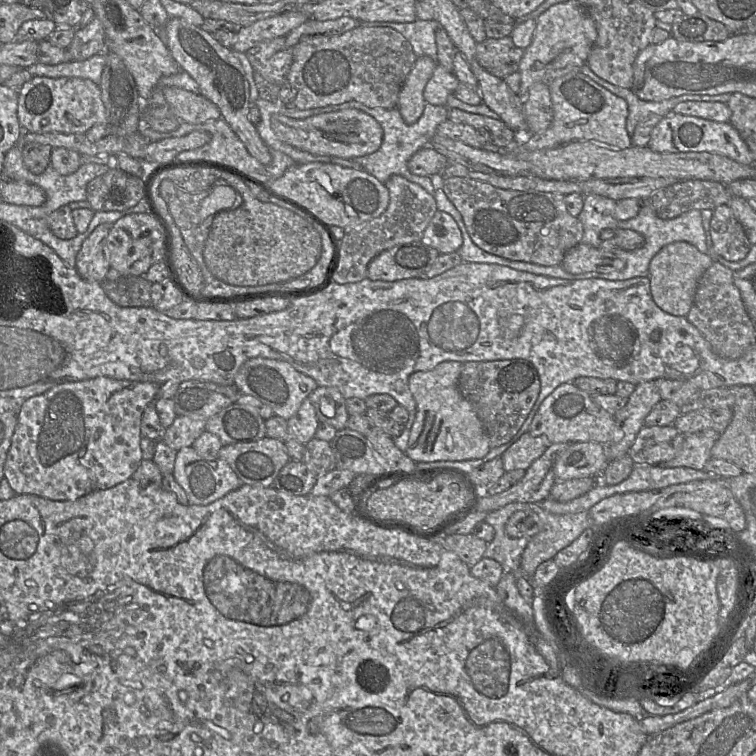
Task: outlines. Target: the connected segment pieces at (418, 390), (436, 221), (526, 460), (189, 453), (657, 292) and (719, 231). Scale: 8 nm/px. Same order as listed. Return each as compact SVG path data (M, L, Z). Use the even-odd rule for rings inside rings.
M445 361L430 371L417 371L409 376L417 413L405 454L415 463L481 459L491 449L481 420L458 387L462 367L461 362Z
M437 210L424 231L422 243L437 249L440 254L456 252L463 244L463 237L454 218Z
M529 431L526 432L501 456L504 470L527 470L544 454L549 445L551 444L545 436L534 437Z
M192 446L177 451L173 475L185 491L190 505L205 506L211 504L243 485L225 460L217 458L207 461Z
M677 241L664 246L651 260L649 279L654 302L666 313L686 316L690 311L699 279L713 264L708 254L701 253L694 245Z
M728 205L713 209L709 233L713 251L730 262L743 260L751 249L744 228Z

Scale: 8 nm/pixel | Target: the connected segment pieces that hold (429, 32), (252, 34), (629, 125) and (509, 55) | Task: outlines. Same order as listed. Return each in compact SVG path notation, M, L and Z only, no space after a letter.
M415 20L411 23L361 22L358 27L390 27L401 33L412 45L416 57L429 56L438 60L435 34L441 27L436 20Z
M290 10L280 15L258 20L238 29L231 51L246 53L260 42L285 37L291 30L309 19L309 16L303 12Z
M587 65L580 67L580 72L627 102L628 117L626 120L626 129L630 138L632 138L635 128L641 120L655 115L665 117L673 113L674 107L681 102L721 102L727 104L732 95L728 93L719 95L682 95L661 102L644 101L632 89L615 86L597 76Z
M511 36L500 39L487 38L476 44L476 60L489 74L505 79L518 72L524 50L517 47Z

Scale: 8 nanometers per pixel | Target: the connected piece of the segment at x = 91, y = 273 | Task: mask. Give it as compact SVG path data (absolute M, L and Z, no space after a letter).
M111 224L98 225L83 241L76 256L78 274L86 280L101 283L110 269L106 237Z

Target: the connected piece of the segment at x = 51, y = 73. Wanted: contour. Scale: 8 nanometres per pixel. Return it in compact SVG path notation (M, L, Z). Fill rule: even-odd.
M99 53L83 61L67 61L56 65L35 63L27 68L34 76L50 78L72 77L89 79L99 85L105 66L105 53Z

